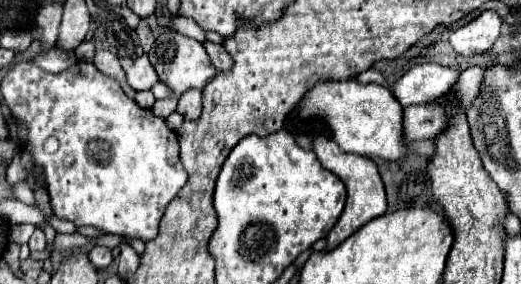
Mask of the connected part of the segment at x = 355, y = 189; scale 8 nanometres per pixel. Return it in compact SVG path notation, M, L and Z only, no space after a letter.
M326 135L314 137L314 153L318 155L318 159L320 159L324 169L336 173L344 181L346 191L348 191L346 207L344 207L344 211L340 215L340 221L332 227L332 231L326 237L326 251L330 251L330 249L338 247L342 241L346 241L356 229L360 229L368 221L376 219L378 215L386 213L386 193L384 193L384 183L382 183L382 179L378 175L378 169L368 157L362 157L358 153L340 151L336 141L326 137Z

